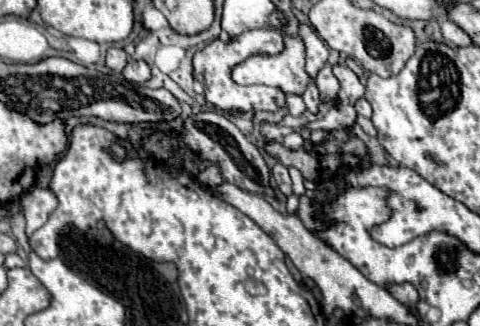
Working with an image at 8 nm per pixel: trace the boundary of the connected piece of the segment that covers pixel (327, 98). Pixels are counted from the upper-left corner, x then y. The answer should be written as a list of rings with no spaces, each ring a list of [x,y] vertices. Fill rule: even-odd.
[[[326,64],[326,66],[320,70],[318,90],[320,90],[320,100],[322,100],[322,102],[332,102],[332,100],[336,100],[336,94],[338,94],[338,90],[340,90],[340,84],[338,84],[336,76],[332,74],[332,66],[330,66],[330,64]]]

